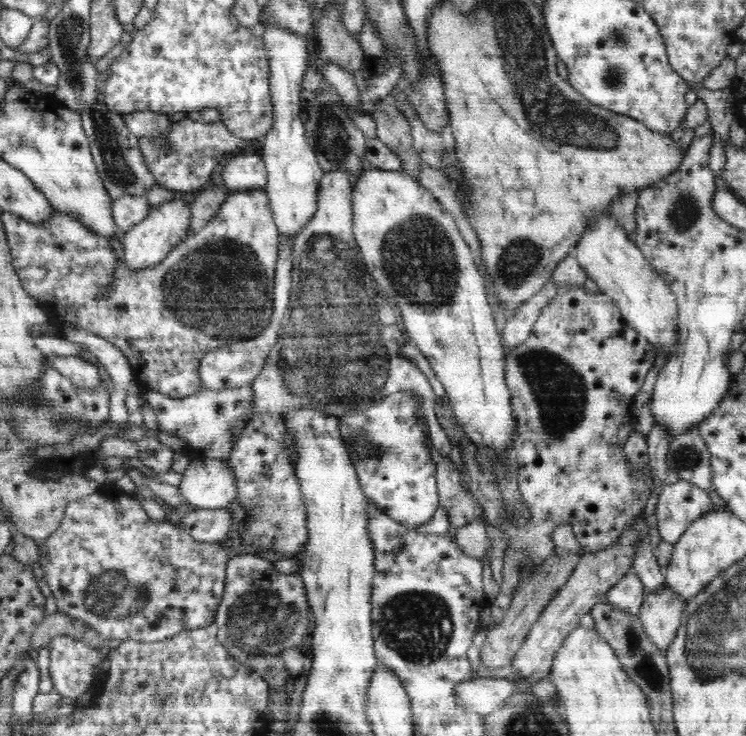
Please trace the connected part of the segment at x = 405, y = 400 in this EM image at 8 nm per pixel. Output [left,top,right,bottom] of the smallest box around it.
[339,390,440,531]

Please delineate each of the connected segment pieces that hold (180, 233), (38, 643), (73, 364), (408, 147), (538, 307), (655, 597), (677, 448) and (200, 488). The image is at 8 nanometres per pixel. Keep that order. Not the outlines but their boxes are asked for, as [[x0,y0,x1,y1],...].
[[121,195,192,270],[30,611,105,650],[43,356,100,388],[371,99,421,180],[501,278,560,349],[638,584,686,654],[666,427,714,493],[178,458,238,508]]

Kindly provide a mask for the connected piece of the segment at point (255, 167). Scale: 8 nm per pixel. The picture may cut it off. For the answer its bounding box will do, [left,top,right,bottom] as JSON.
[218,150,268,192]

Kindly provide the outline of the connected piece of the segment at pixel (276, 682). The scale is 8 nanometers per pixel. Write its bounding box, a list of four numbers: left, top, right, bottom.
[248,655,296,692]

